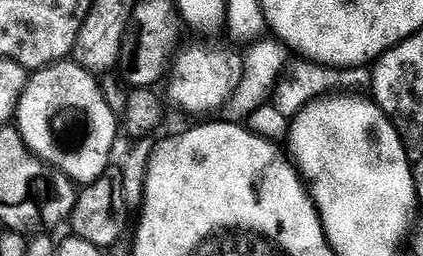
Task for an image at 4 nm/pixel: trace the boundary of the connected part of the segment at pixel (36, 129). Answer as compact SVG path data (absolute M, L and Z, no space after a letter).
M62 63L49 66L37 74L38 85L27 84L18 102L16 128L35 157L85 187L109 170L106 168L110 156L116 153L114 144L118 141L118 129L120 133L120 117L106 102L99 82L85 68L66 70L66 67Z

